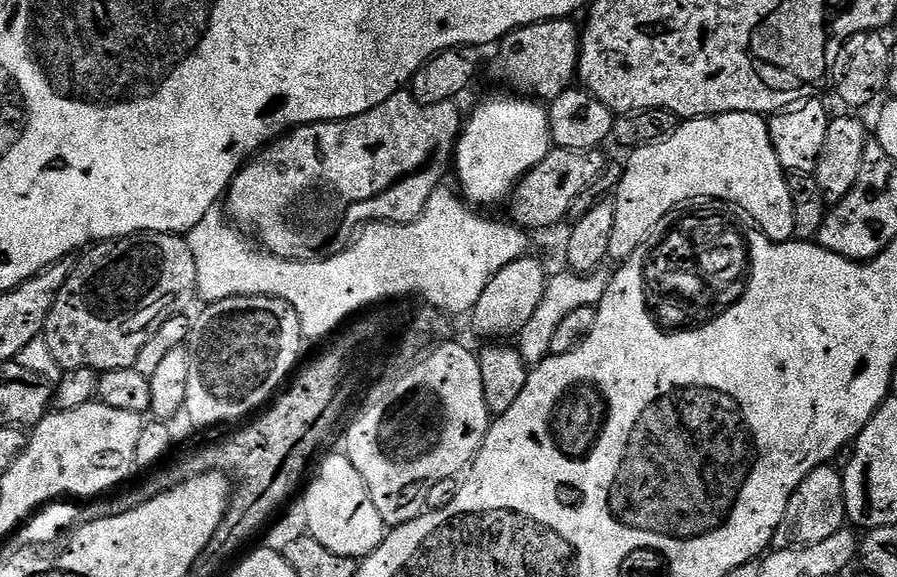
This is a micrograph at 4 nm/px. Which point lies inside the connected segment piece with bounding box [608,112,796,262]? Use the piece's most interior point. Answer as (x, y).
(730, 157)

